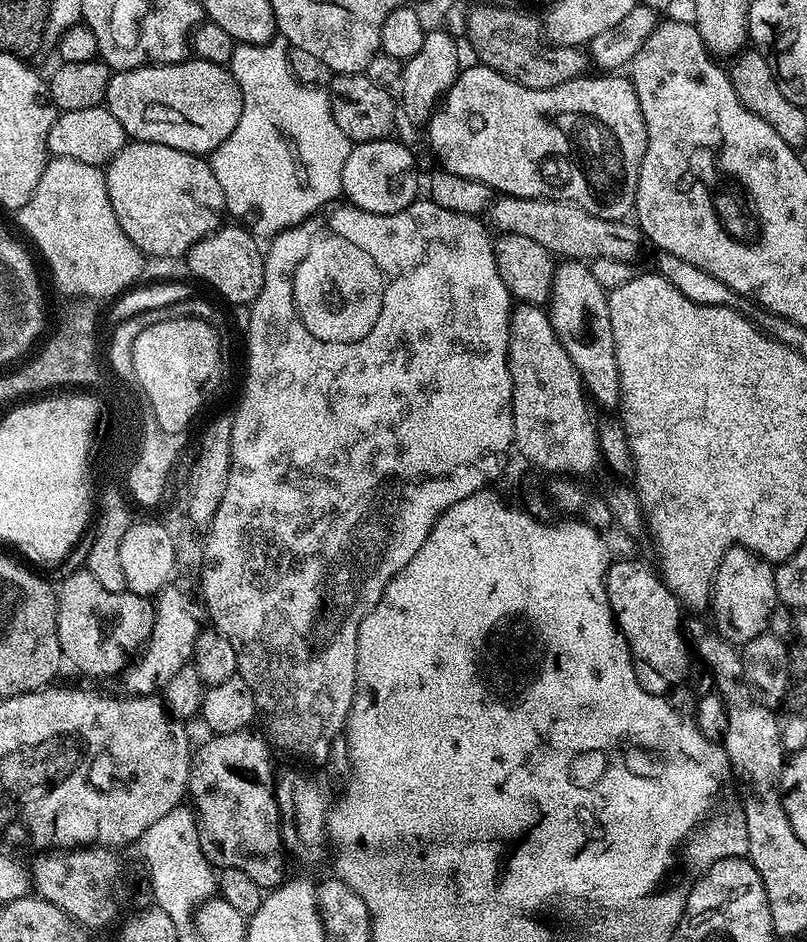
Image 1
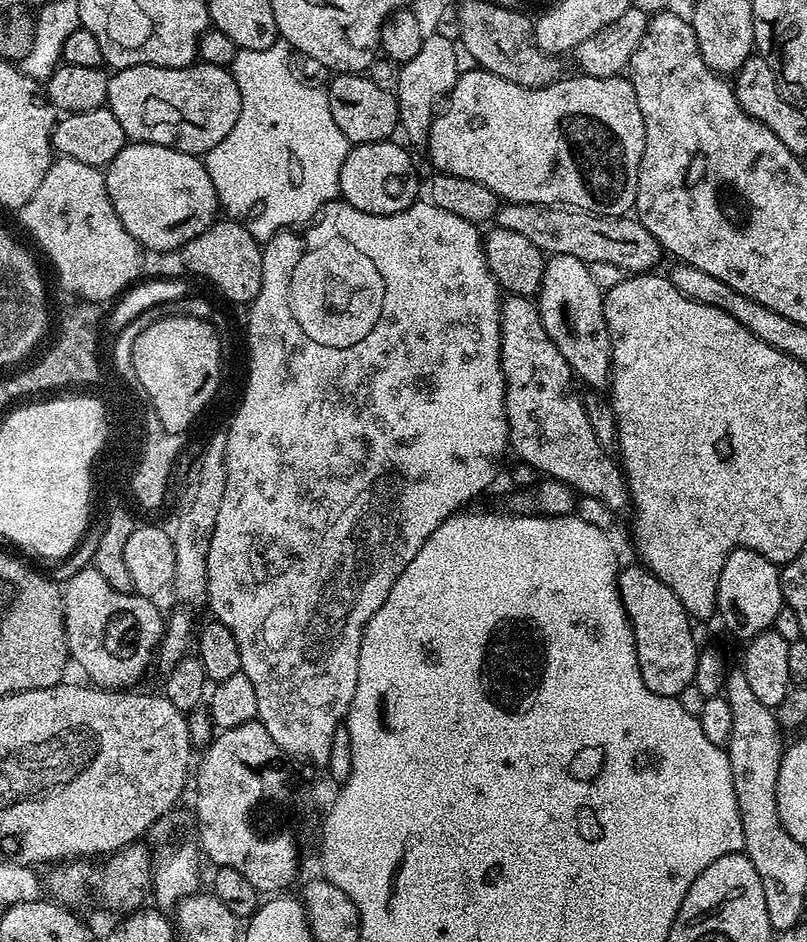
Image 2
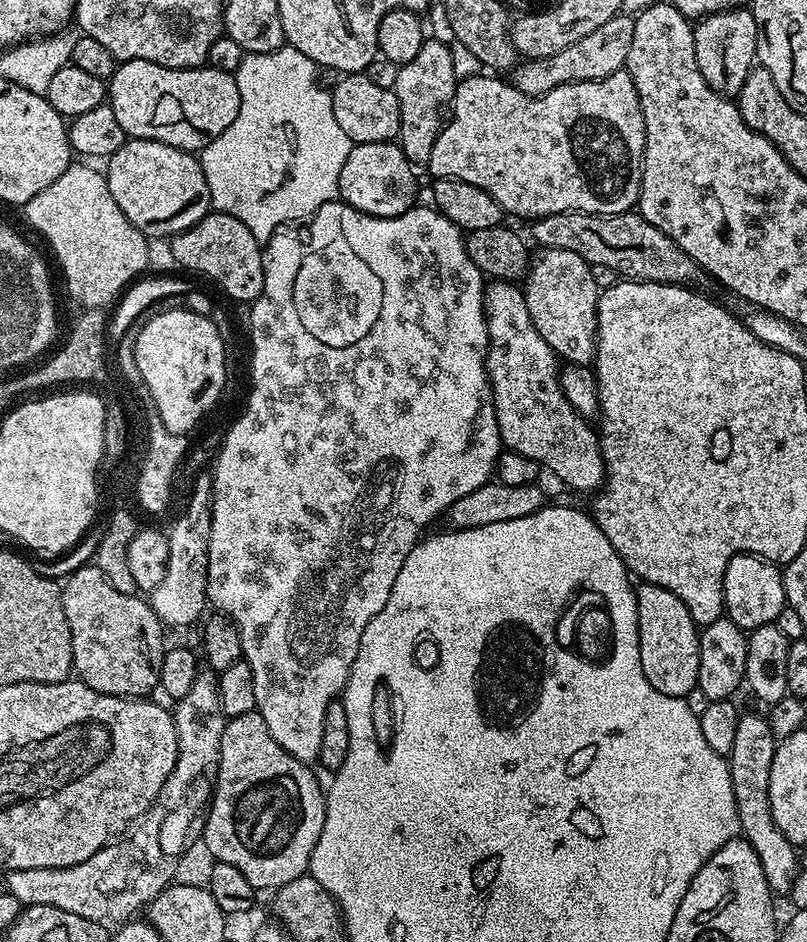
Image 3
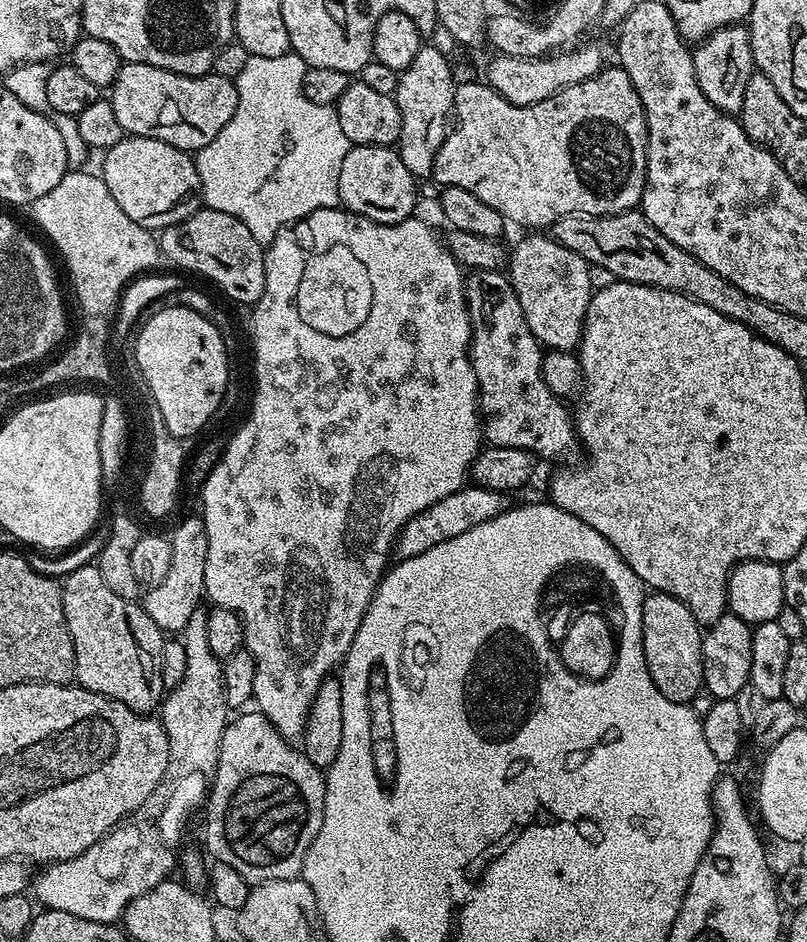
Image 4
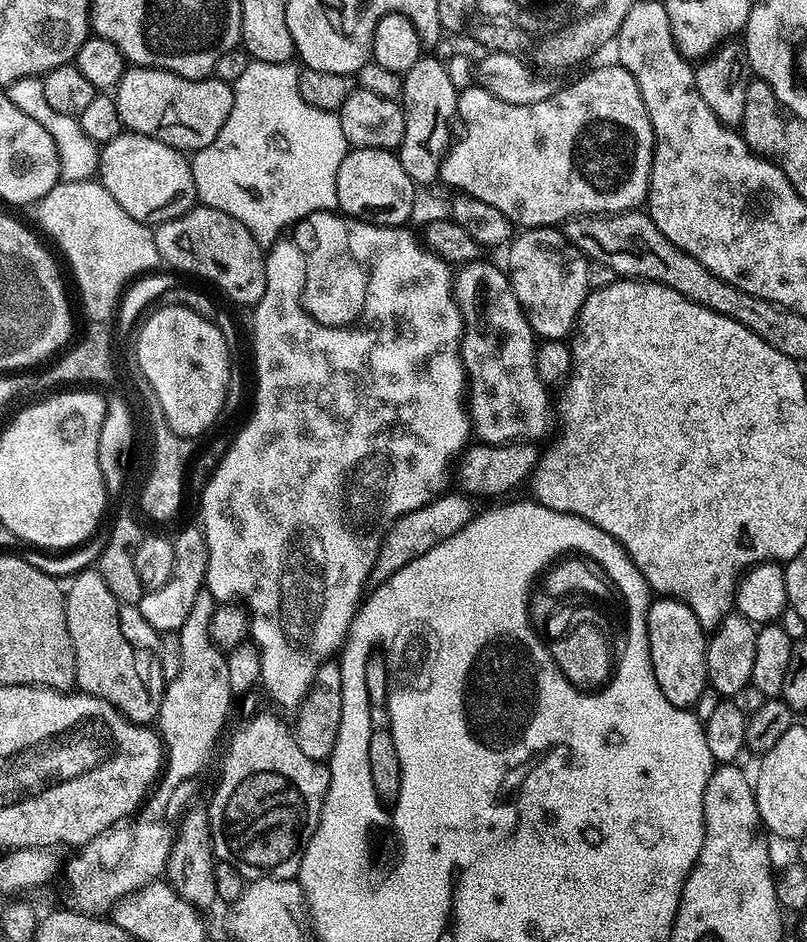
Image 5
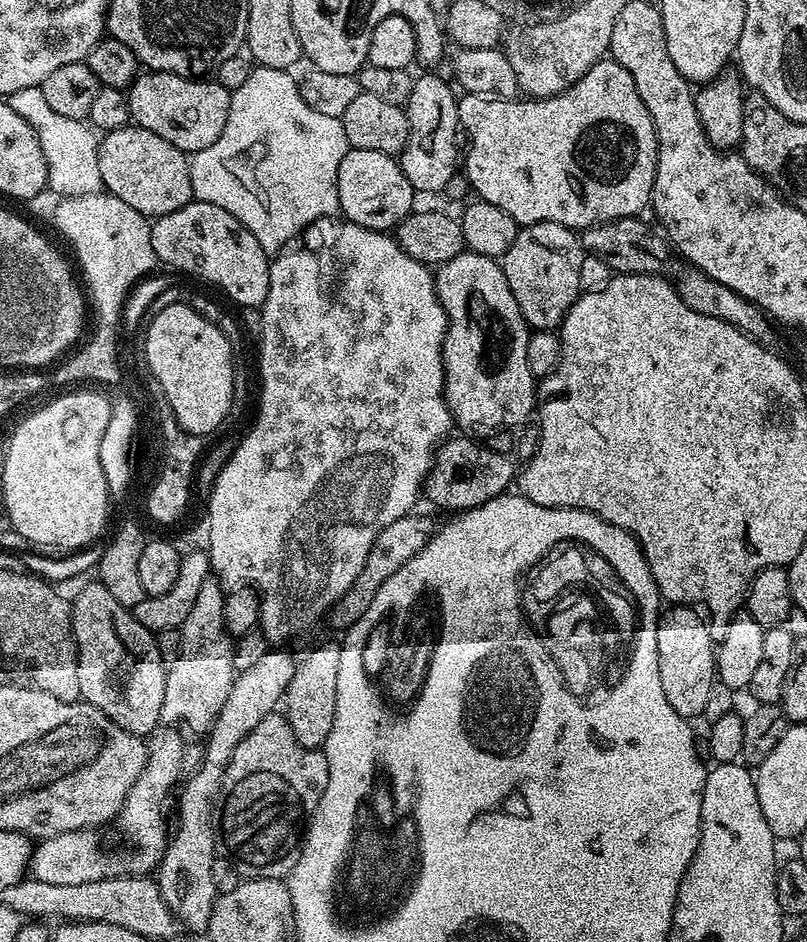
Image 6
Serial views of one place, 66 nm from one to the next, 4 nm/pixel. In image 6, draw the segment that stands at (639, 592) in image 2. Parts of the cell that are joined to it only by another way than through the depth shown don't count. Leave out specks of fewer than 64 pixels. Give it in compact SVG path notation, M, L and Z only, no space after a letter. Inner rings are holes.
M672 606L661 615L658 626L658 674L662 678L662 691L666 693L666 702L674 706L678 715L685 718L703 717L706 701L710 698L710 690L718 680L716 648L712 631L694 609L687 606Z

